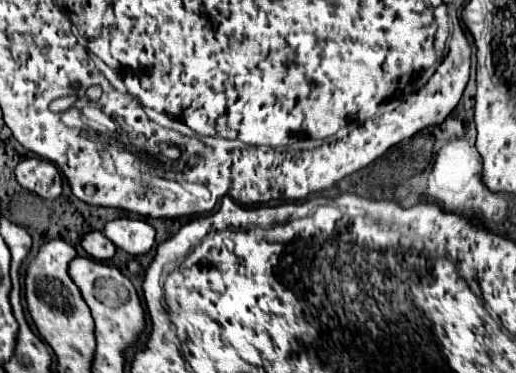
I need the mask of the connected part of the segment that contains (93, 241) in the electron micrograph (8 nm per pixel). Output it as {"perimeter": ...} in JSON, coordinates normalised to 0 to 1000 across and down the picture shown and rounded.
{"perimeter":[[[171,622],[159,638],[159,665],[167,670],[167,681],[190,697],[213,697],[225,676],[225,660],[209,649],[209,638],[198,622]]]}

